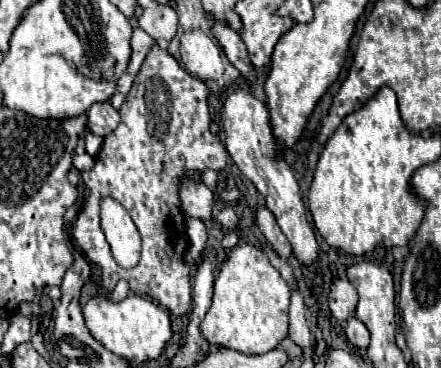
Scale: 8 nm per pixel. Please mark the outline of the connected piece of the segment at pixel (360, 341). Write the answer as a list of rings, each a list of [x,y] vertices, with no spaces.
[[[350,317],[348,321],[346,321],[346,337],[348,337],[348,341],[354,345],[354,347],[358,347],[358,349],[366,349],[368,347],[368,343],[370,343],[370,333],[368,333],[368,329],[366,329],[366,325],[362,323],[362,321],[358,321],[356,317]]]

